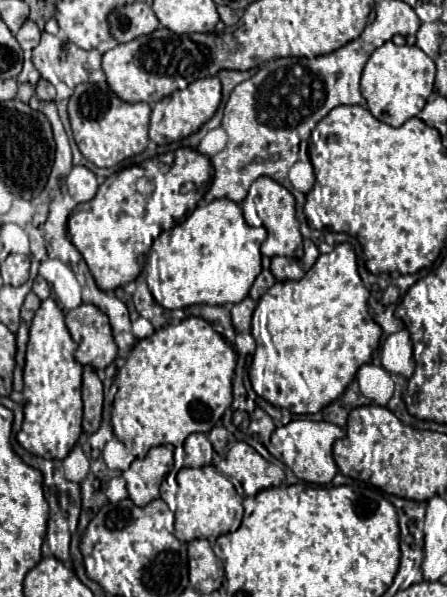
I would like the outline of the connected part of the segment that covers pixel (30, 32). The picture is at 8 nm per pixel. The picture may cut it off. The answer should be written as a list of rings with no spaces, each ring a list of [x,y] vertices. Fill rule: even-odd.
[[[26,21],[24,25],[22,25],[22,29],[18,31],[18,35],[16,35],[16,41],[20,43],[20,47],[26,51],[26,53],[30,53],[36,45],[38,45],[38,41],[40,41],[40,29],[36,27],[36,23],[34,21]]]

